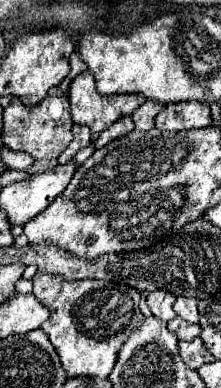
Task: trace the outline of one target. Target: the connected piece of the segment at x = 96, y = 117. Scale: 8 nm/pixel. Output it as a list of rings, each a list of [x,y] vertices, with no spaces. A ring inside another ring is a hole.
[[[83,72],[71,82],[69,102],[75,124],[85,124],[93,132],[101,132],[117,122],[121,116],[133,114],[133,110],[137,110],[145,102],[145,98],[141,98],[141,94],[97,94],[93,76],[89,72]]]

